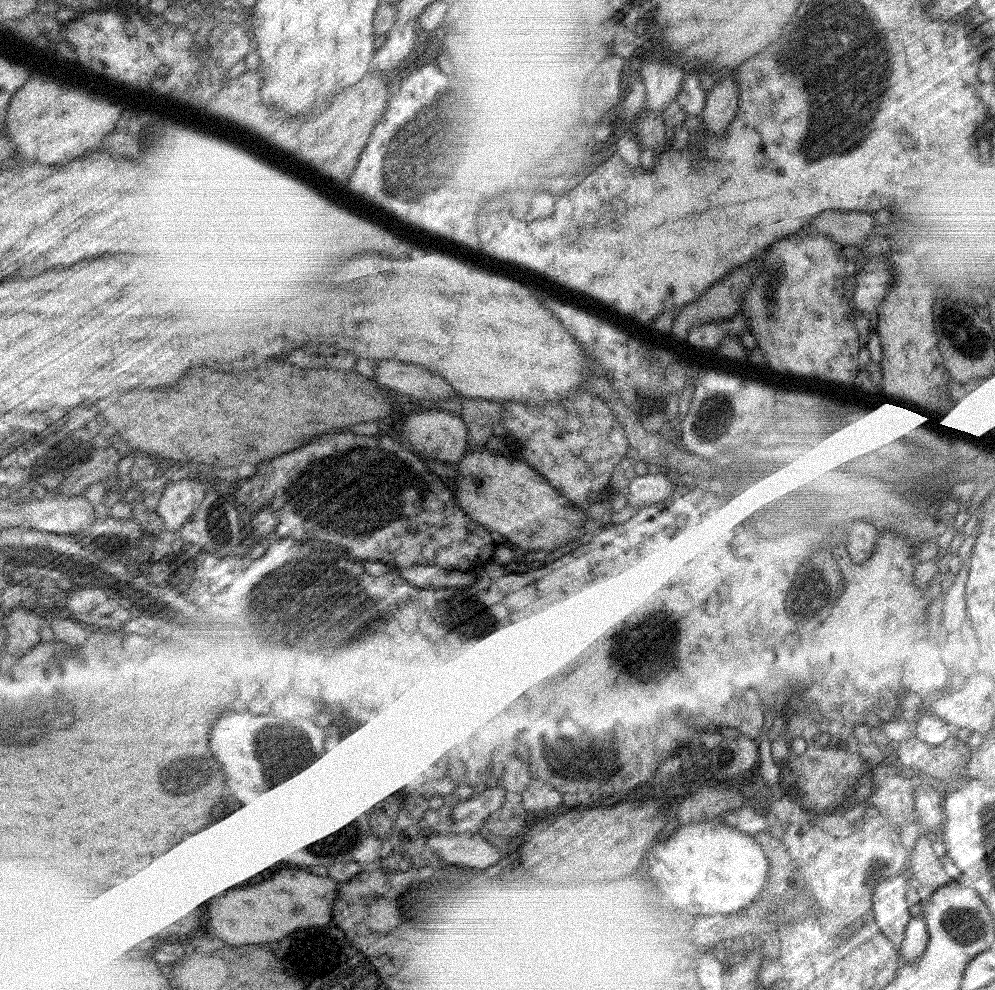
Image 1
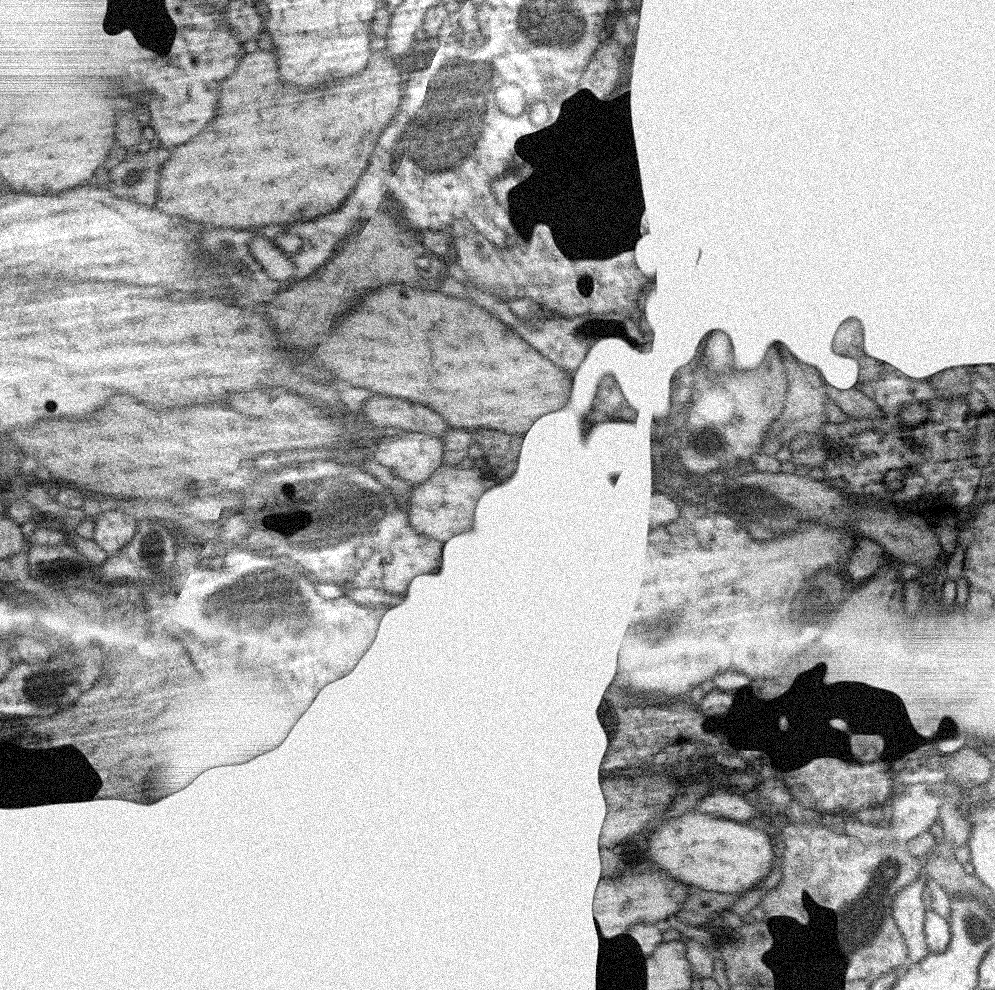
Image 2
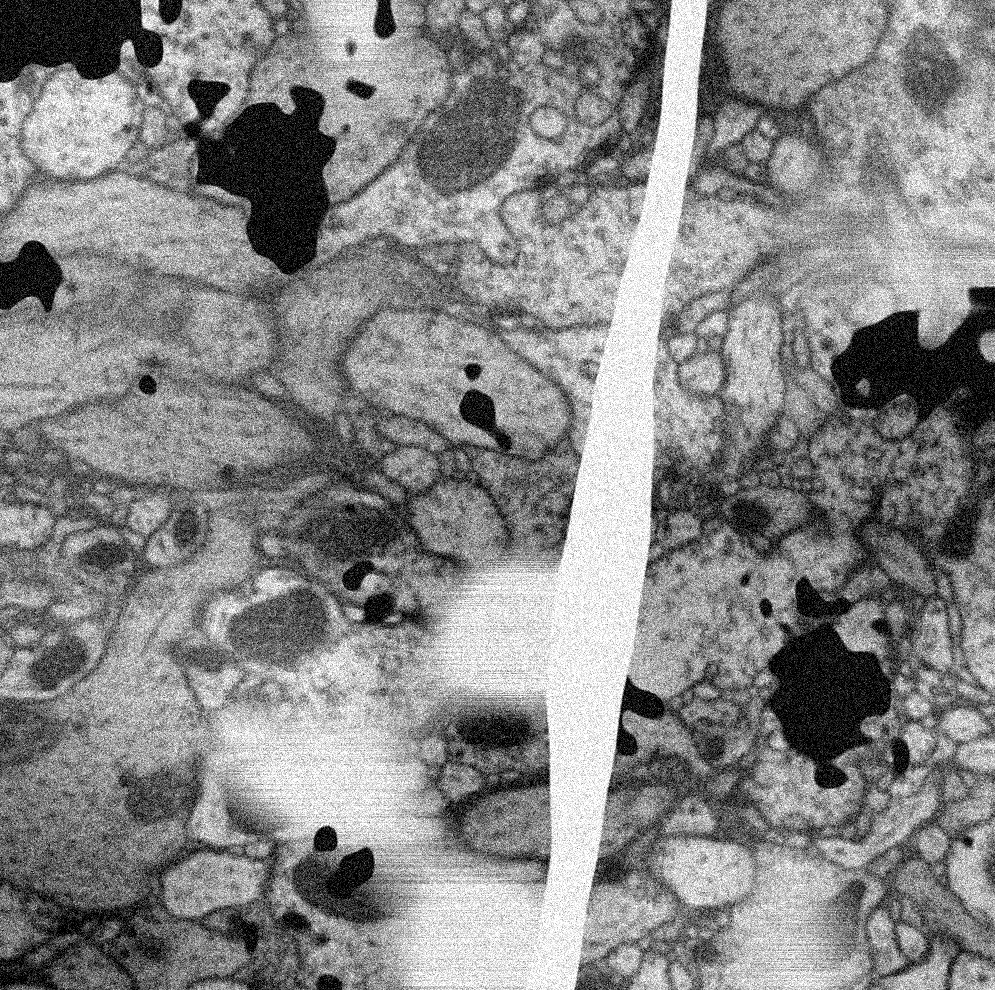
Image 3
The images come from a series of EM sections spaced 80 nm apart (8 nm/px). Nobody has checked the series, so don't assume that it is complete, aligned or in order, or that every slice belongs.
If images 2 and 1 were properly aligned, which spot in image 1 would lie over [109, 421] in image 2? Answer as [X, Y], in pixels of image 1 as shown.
[183, 385]

